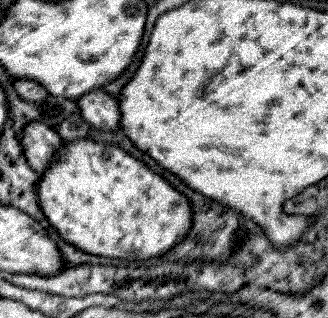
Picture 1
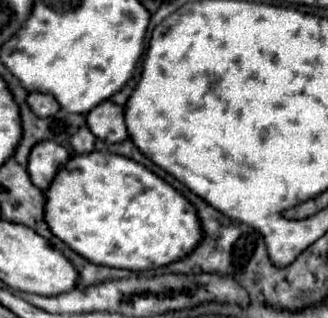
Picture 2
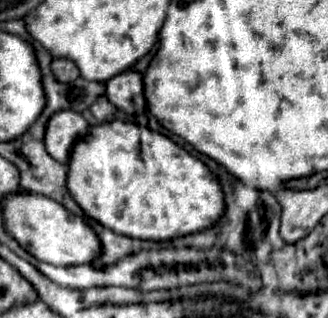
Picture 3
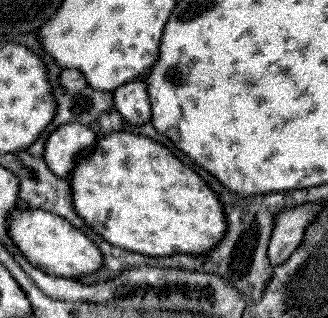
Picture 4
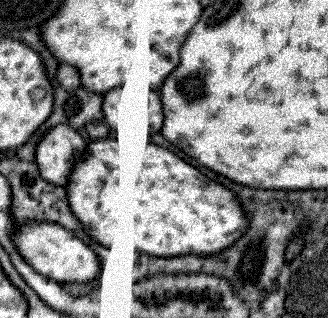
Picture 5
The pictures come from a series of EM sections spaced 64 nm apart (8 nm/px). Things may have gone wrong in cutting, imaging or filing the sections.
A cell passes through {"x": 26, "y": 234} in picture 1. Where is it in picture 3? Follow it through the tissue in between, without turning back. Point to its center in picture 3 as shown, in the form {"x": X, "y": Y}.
{"x": 47, "y": 231}

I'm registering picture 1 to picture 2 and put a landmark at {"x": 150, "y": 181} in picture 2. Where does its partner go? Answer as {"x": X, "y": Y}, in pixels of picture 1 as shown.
{"x": 146, "y": 175}

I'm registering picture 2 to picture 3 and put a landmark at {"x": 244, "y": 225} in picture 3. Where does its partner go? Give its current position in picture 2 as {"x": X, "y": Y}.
{"x": 229, "y": 255}

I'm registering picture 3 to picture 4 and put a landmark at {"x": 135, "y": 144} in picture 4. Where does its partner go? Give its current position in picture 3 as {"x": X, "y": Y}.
{"x": 134, "y": 135}

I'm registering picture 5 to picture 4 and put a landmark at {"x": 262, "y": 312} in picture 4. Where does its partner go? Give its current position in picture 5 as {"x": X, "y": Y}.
{"x": 275, "y": 309}

